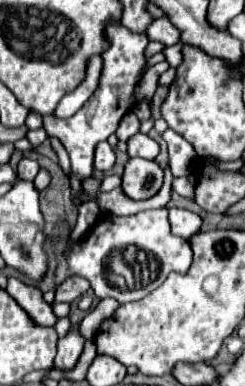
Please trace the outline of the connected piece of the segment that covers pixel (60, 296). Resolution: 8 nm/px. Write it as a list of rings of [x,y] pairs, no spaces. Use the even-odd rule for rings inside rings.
[[[70,275],[62,285],[58,285],[54,301],[72,303],[74,299],[82,297],[88,289],[90,289],[90,283],[88,283],[84,277],[80,277],[80,275]]]

